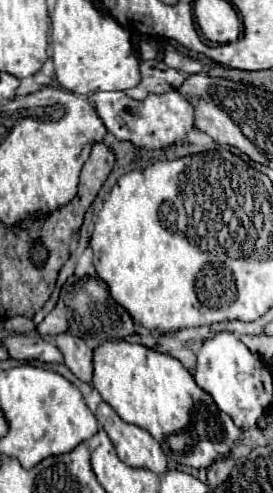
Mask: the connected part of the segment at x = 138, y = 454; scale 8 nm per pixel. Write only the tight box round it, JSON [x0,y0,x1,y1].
[95,402,167,476]

